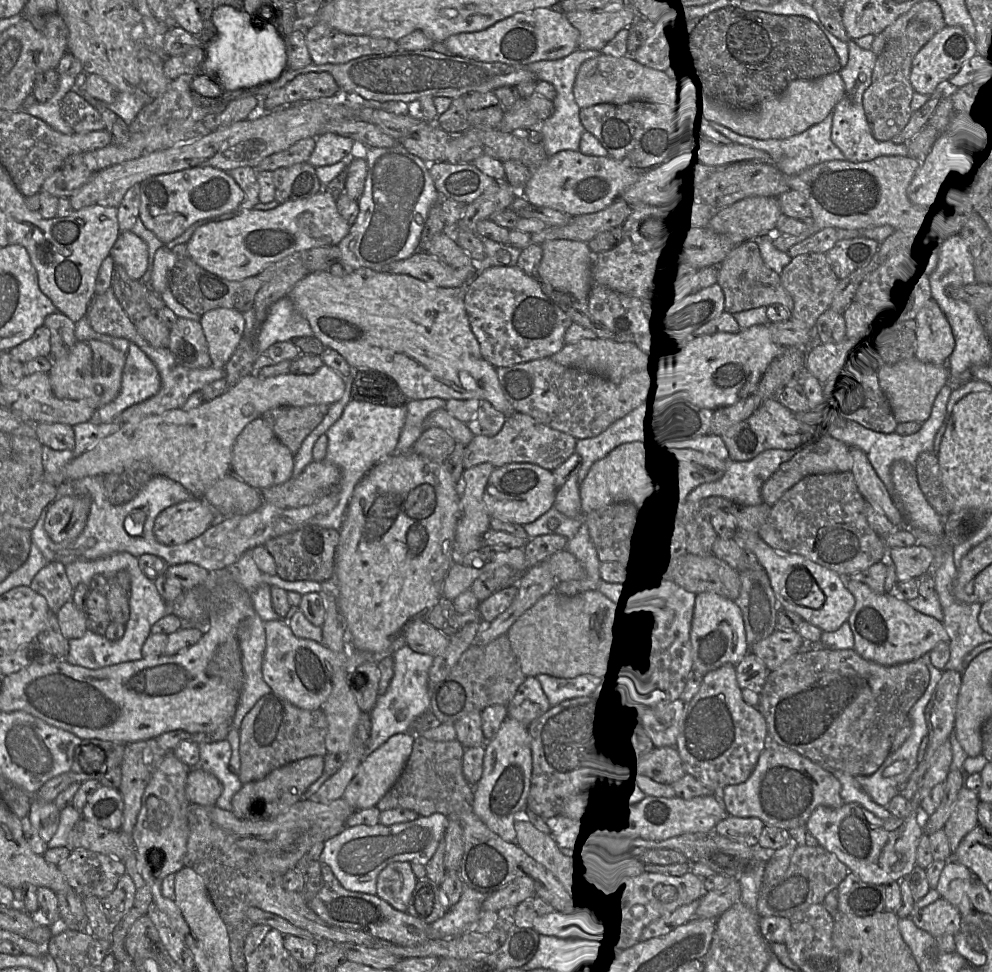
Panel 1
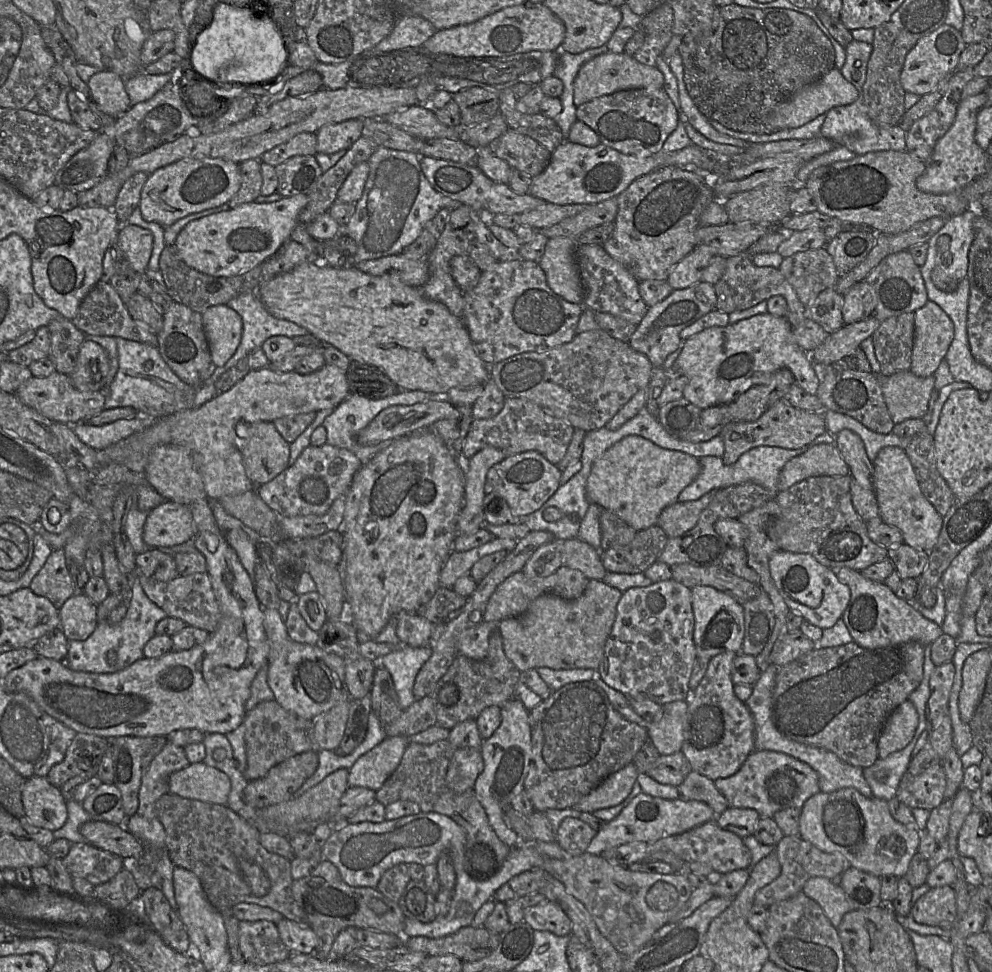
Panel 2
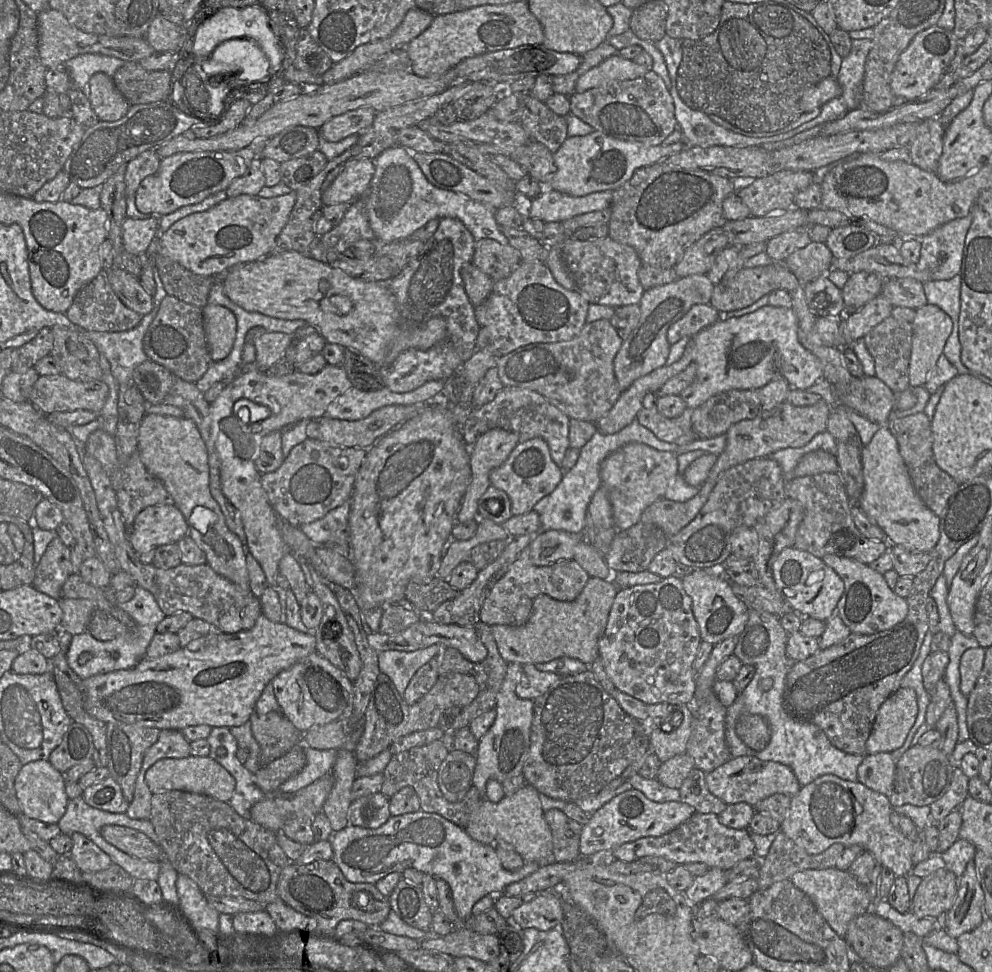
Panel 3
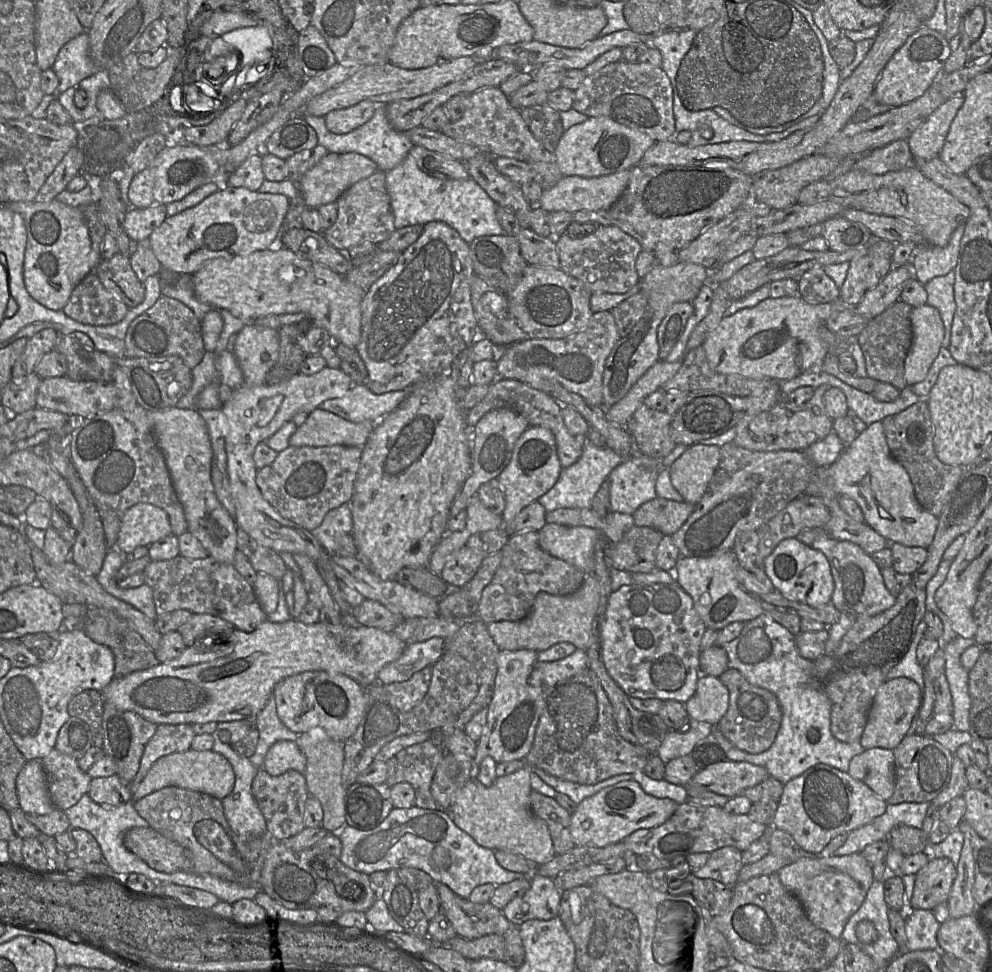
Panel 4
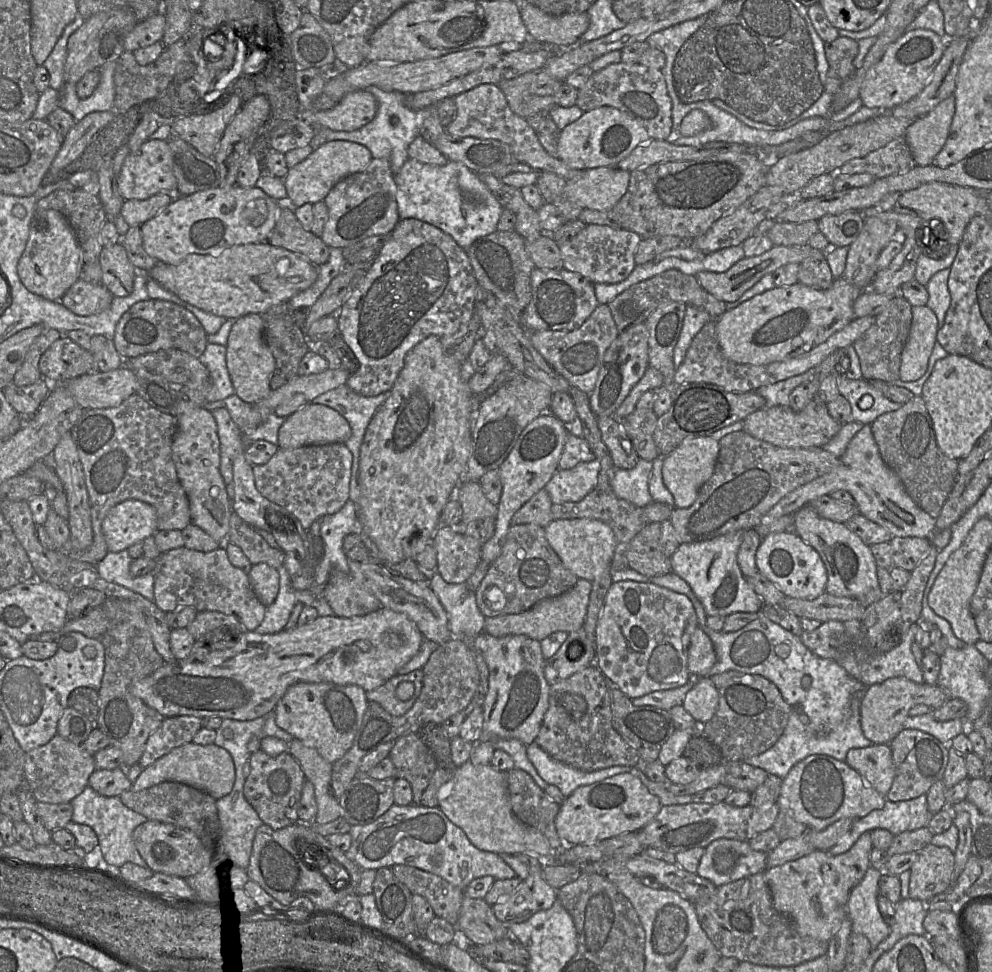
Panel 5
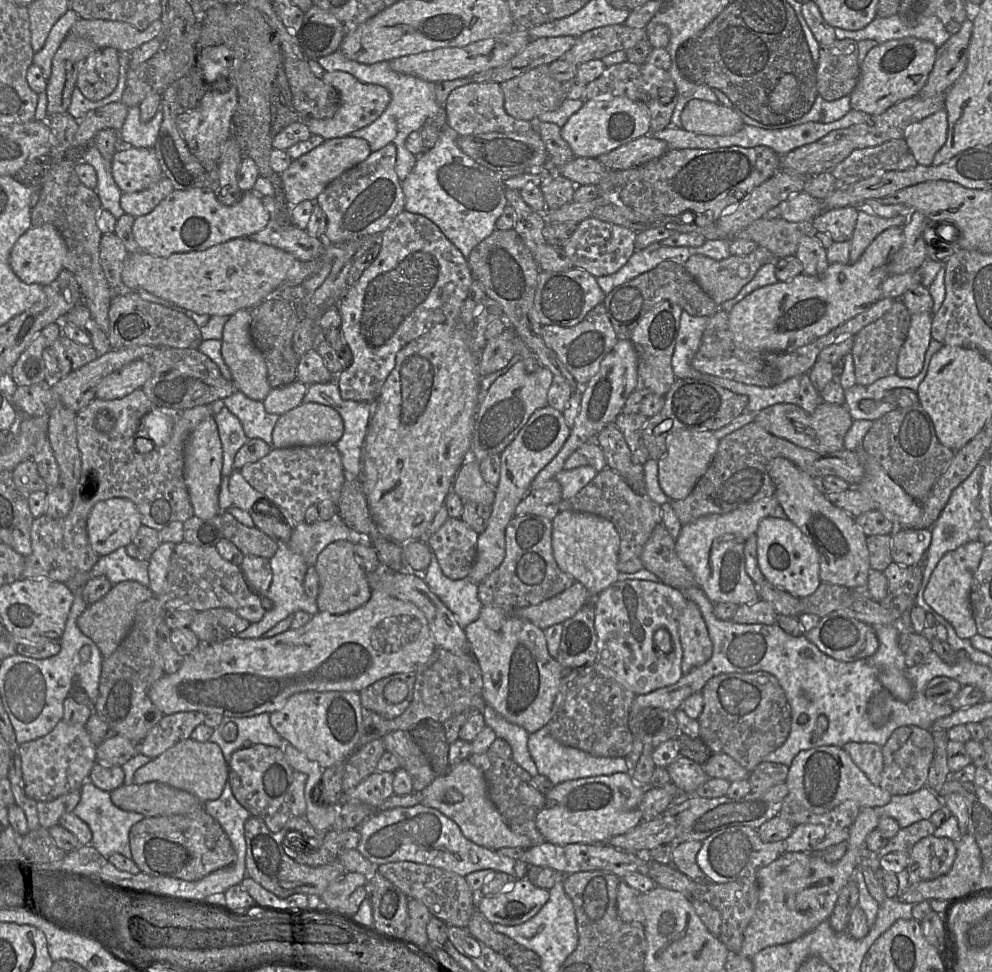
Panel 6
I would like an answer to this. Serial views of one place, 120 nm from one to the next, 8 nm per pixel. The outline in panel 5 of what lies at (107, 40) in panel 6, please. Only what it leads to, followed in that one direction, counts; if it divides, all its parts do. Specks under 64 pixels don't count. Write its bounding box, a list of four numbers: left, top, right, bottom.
[125,12,166,52]

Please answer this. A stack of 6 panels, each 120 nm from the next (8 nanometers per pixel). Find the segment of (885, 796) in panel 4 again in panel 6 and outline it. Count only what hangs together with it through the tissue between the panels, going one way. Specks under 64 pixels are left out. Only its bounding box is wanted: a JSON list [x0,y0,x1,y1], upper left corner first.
[842,742,883,786]

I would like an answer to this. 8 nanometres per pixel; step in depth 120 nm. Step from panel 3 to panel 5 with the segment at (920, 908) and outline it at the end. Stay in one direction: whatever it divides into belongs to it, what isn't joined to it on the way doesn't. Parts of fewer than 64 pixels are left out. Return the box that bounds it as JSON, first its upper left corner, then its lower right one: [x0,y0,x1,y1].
[909,844,955,904]

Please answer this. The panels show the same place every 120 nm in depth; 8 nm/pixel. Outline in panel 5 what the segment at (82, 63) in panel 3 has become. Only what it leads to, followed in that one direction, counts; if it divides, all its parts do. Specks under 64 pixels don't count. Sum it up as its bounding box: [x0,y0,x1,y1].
[43,17,81,91]

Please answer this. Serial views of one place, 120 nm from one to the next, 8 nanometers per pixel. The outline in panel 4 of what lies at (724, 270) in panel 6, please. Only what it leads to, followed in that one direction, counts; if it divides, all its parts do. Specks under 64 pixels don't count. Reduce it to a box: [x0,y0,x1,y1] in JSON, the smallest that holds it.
[719,245,867,301]

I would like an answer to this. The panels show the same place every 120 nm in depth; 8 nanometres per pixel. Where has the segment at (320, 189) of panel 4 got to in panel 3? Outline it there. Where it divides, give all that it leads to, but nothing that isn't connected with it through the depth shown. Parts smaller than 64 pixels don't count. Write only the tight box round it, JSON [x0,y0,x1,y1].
[323,159,374,205]

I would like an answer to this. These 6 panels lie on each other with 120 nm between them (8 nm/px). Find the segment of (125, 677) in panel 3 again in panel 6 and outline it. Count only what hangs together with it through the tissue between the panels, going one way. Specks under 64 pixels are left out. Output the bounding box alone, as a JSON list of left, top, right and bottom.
[149,590,436,718]

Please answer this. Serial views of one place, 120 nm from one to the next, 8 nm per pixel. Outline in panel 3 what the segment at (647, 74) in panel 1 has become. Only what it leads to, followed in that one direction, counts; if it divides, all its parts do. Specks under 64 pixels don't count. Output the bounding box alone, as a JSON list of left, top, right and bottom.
[575,54,647,93]

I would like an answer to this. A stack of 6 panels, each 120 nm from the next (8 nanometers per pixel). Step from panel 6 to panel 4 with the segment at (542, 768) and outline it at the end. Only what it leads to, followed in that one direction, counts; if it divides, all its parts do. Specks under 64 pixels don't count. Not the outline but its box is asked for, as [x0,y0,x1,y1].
[530,767,632,804]

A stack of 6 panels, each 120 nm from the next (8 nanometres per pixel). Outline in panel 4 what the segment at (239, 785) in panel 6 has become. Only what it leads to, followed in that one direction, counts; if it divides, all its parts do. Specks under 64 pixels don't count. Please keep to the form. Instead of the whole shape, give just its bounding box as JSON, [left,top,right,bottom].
[251,767,309,840]

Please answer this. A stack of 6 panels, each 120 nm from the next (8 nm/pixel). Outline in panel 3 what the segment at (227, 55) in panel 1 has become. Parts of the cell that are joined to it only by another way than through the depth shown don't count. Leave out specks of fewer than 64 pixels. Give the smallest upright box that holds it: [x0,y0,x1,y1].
[191,6,283,79]

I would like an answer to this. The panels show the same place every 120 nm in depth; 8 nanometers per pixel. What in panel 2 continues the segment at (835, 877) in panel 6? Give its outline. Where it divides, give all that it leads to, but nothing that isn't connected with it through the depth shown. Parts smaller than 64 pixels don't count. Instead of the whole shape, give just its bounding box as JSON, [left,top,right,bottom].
[803,877,852,929]

